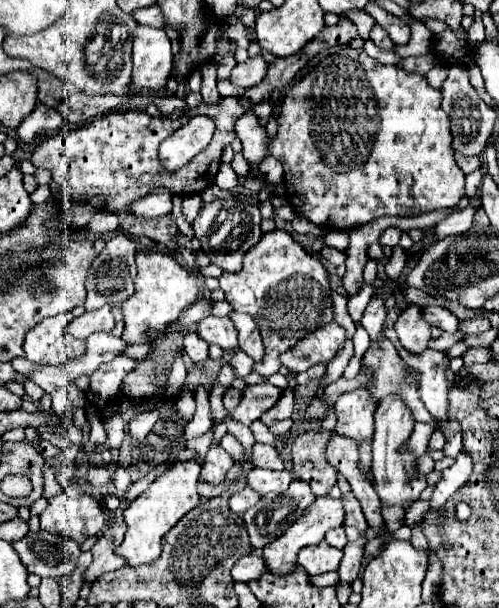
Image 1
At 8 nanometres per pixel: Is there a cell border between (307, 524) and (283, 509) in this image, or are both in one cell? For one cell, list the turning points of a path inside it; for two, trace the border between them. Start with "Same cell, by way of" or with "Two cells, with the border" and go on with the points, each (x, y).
Two cells, with the border (285, 527), (292, 525), (292, 523), (301, 518), (307, 506), (310, 506), (316, 497)

